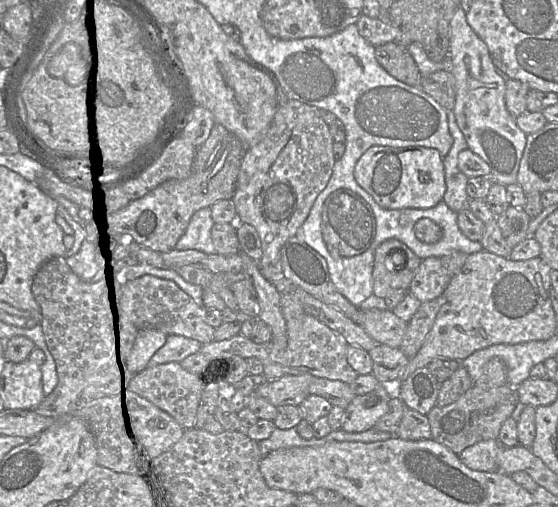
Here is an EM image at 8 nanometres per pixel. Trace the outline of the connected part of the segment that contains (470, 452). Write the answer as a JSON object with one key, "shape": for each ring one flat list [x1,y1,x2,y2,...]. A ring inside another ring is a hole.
{"shape":[[497,439,483,440,467,447,457,456,460,462,471,470,497,472,499,454,505,448]]}

